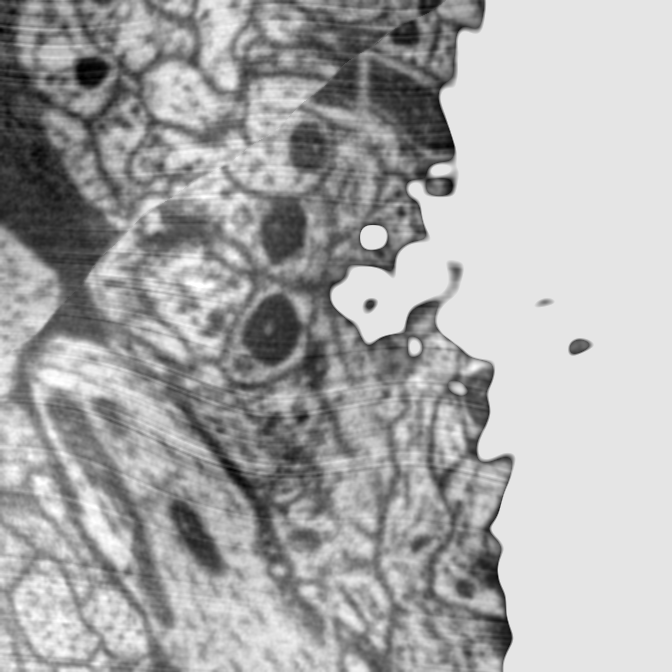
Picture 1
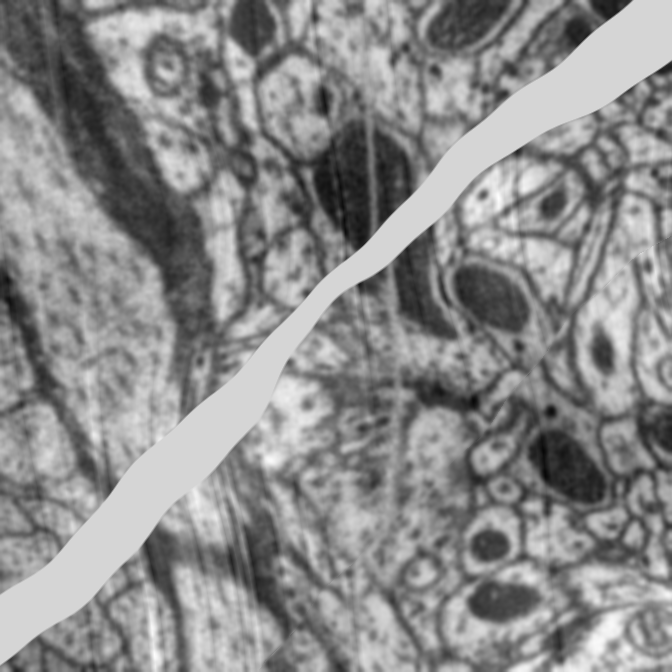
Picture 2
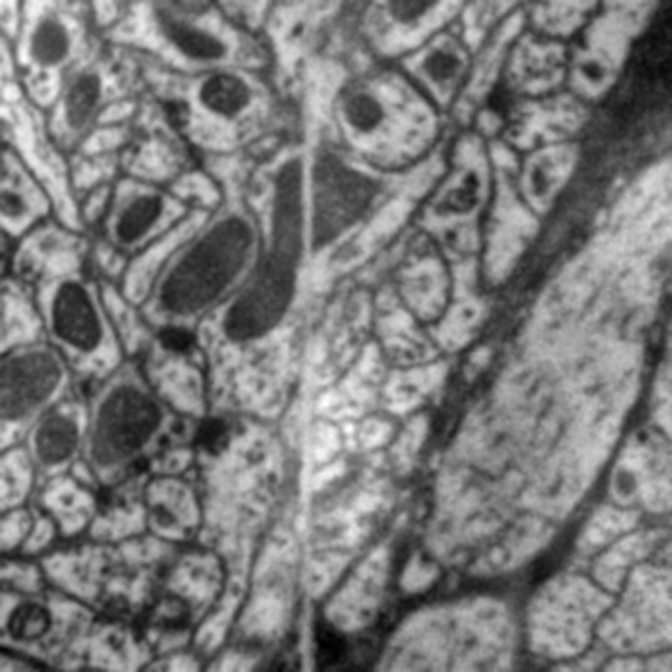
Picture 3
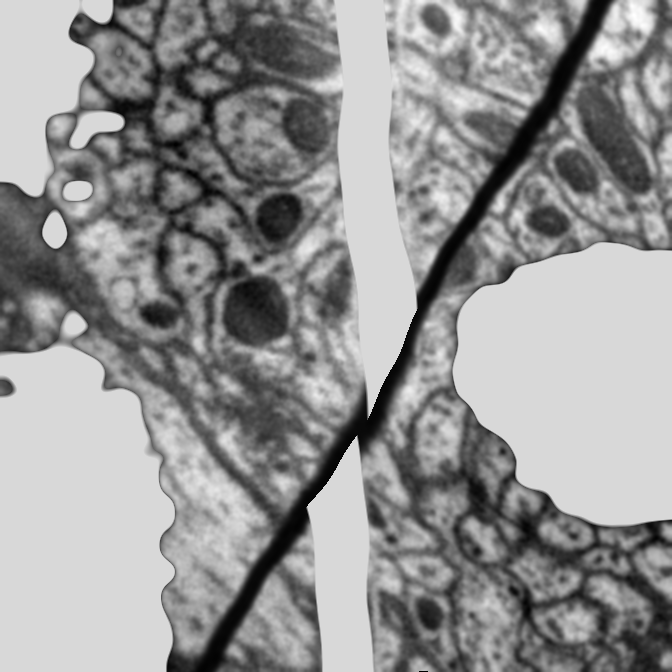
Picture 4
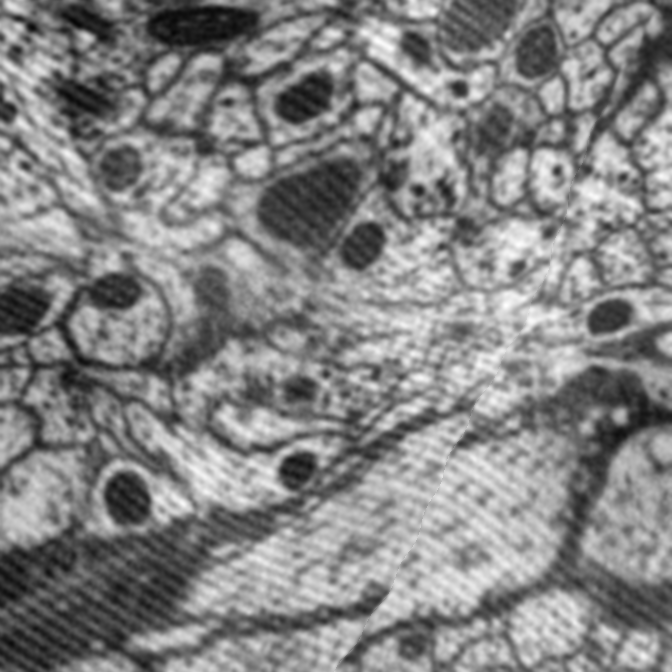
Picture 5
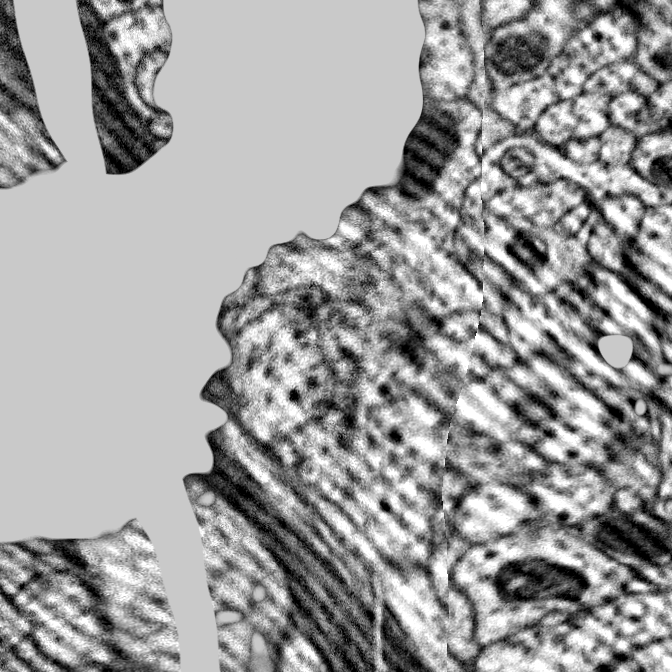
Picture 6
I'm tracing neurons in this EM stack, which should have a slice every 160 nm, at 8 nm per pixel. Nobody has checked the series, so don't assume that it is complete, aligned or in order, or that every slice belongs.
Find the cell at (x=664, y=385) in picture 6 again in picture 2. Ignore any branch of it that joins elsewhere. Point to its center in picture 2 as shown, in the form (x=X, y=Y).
(x=622, y=440)

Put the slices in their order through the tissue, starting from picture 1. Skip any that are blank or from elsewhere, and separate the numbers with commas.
1, 4, 5, 3, 2, 6

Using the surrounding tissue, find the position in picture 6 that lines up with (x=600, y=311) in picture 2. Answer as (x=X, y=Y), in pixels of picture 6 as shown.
(x=621, y=287)

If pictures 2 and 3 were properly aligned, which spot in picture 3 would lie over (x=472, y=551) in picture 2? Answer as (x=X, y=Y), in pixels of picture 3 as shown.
(x=199, y=510)

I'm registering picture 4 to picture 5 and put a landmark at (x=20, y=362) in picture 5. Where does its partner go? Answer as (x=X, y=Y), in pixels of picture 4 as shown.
(x=184, y=44)

